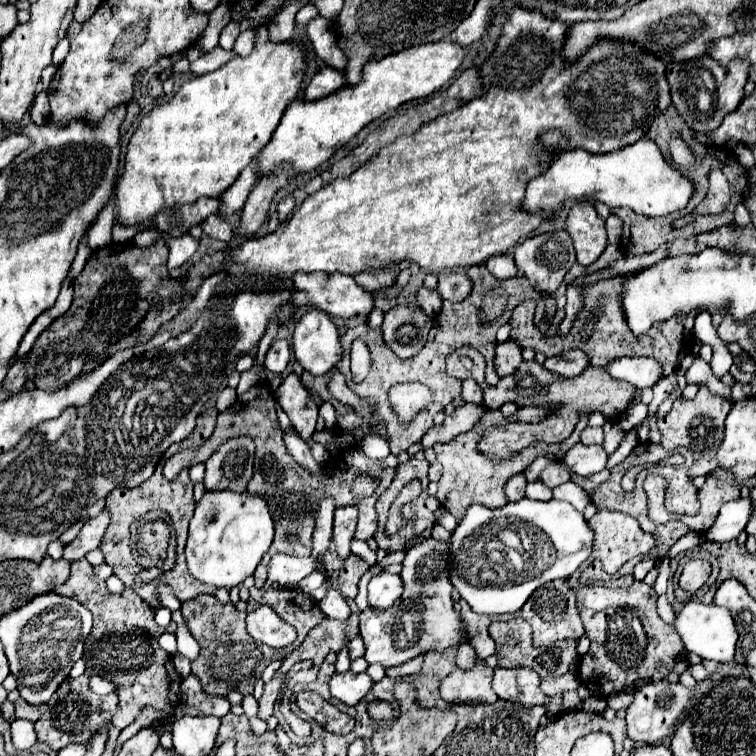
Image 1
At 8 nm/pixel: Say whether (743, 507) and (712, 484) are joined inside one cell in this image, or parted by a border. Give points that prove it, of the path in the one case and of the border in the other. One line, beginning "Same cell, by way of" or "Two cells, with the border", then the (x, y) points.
Two cells, with the border (705, 534), (708, 533), (708, 530), (712, 528), (712, 526), (715, 524), (716, 518), (718, 517), (718, 514), (720, 513), (722, 506), (740, 497)

